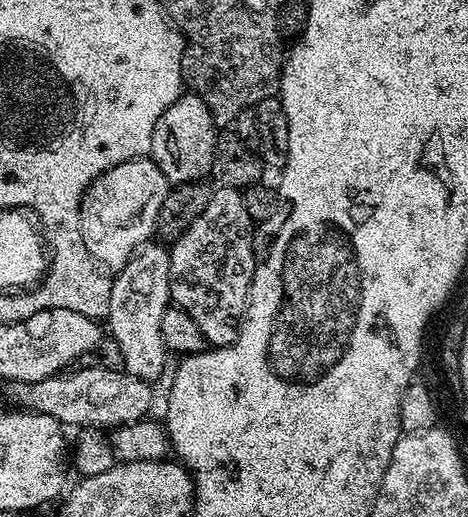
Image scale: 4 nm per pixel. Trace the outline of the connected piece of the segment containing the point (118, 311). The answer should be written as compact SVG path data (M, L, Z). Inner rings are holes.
M149 242L115 273L106 317L107 331L109 333L112 331L112 336L116 339L116 348L124 359L123 371L129 372L131 376L156 382L163 374L166 349L162 338L162 314L168 307L170 307L170 252L163 243Z

